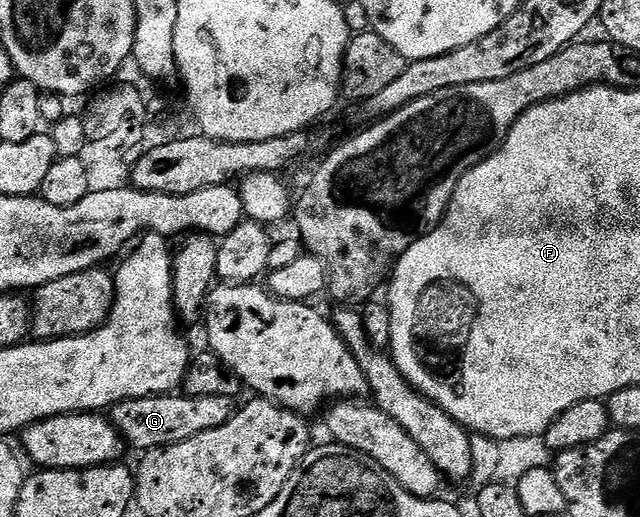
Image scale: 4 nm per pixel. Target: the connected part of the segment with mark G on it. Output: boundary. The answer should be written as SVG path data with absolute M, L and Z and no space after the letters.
M183 394L143 396L112 405L110 419L129 449L140 448L141 453L146 453L152 448L186 442L186 438L194 438L194 434L222 426L236 413L237 407L233 398L194 398Z

